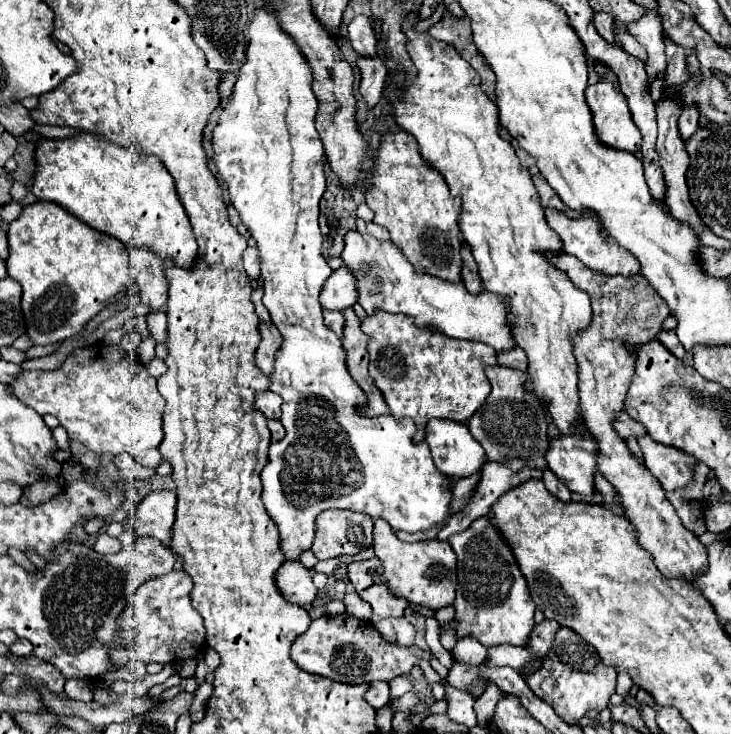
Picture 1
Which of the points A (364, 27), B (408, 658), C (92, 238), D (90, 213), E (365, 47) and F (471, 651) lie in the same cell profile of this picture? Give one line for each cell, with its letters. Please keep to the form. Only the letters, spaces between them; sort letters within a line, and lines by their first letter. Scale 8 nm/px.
A E
B
C
D
F

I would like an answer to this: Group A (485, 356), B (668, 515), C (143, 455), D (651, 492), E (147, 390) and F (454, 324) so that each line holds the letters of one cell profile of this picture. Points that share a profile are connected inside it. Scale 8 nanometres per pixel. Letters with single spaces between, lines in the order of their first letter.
A
B D
C E
F

